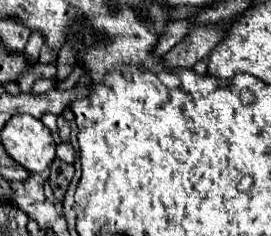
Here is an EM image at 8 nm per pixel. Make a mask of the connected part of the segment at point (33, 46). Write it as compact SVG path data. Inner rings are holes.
M33 31L24 49L24 54L30 61L36 62L38 60L40 50L44 45L44 38L38 31Z

